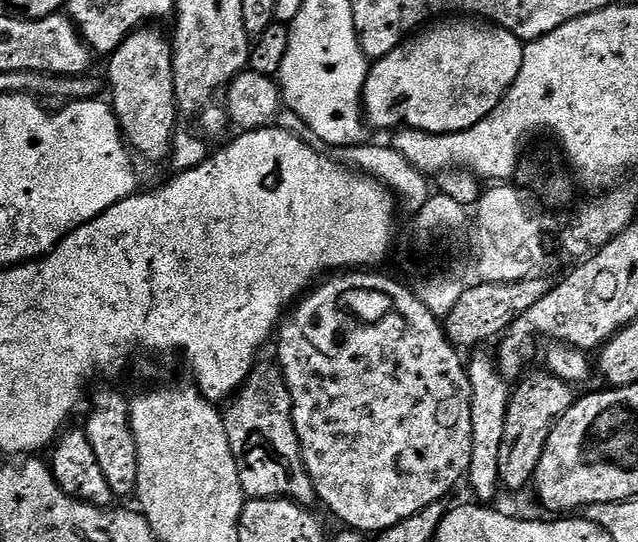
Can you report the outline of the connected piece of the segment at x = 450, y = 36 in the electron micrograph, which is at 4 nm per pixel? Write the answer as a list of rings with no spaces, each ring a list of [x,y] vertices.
[[[467,17],[452,19],[455,19],[452,23],[432,22],[426,29],[404,39],[397,49],[370,64],[363,86],[363,110],[372,128],[412,127],[415,131],[428,131],[431,135],[448,135],[468,131],[477,125],[477,121],[497,109],[513,85],[517,73],[521,73],[524,40],[509,33],[504,27],[484,25]]]

